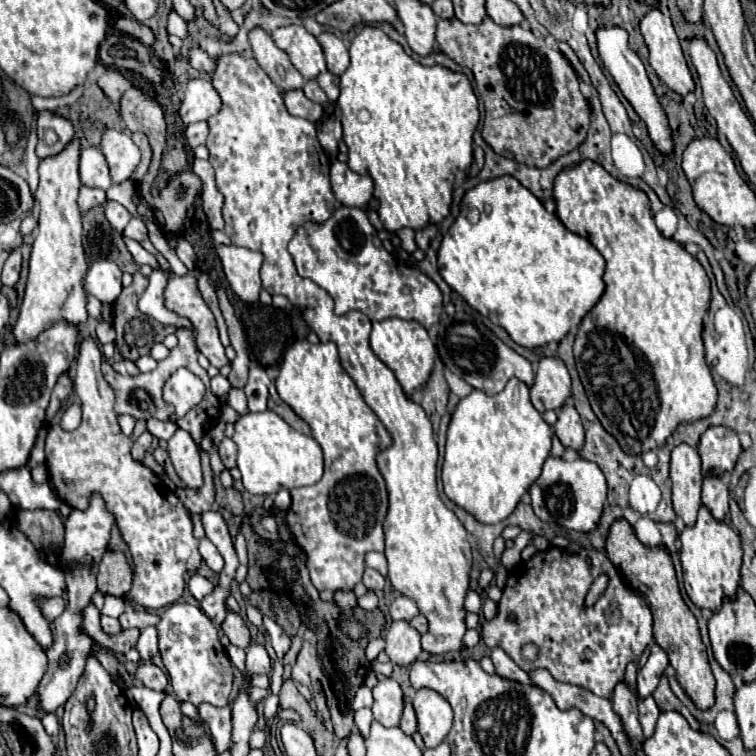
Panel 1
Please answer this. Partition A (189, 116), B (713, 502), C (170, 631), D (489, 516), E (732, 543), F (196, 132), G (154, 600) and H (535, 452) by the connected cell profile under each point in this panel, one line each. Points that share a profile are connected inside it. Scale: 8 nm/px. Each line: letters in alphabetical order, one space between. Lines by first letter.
A
B
C
D H
E
F
G

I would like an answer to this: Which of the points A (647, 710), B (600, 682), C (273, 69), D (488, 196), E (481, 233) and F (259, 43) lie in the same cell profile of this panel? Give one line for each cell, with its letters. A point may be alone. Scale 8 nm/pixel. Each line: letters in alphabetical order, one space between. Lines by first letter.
A
B
C F
D E

